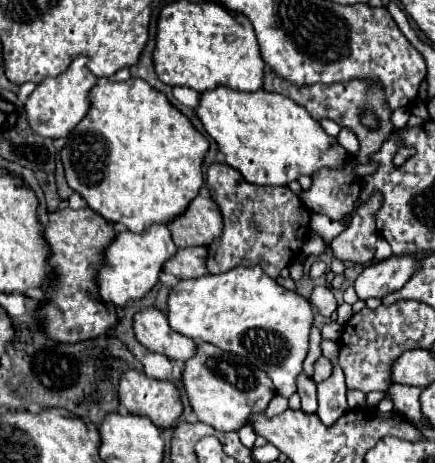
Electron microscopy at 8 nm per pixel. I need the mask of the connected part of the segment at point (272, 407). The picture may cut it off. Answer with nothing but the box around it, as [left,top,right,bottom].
[265,395,287,415]

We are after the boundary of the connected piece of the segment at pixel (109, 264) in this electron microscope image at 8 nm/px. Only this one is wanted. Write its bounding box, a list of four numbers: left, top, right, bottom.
[95,225,177,307]

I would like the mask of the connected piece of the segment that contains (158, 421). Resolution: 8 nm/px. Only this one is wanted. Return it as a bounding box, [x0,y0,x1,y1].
[119,369,183,429]

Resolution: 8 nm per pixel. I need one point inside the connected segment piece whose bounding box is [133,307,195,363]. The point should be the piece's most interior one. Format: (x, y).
(152, 331)

